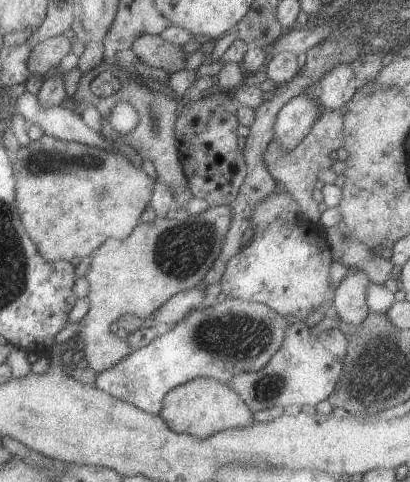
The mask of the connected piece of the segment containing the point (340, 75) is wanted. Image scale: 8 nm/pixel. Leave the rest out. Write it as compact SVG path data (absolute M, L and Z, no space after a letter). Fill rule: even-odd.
M336 64L323 74L317 85L318 103L322 109L339 110L353 97L358 86L359 81L355 79L350 64Z

